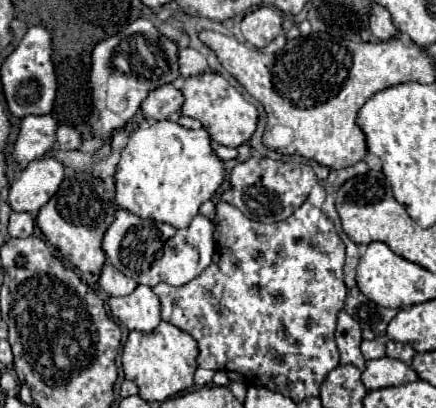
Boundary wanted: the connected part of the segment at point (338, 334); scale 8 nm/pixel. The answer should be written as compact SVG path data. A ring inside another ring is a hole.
M345 311L339 313L337 319L337 331L335 331L335 341L341 353L341 365L355 365L357 369L363 371L365 359L361 355L361 327L355 319L351 319Z

